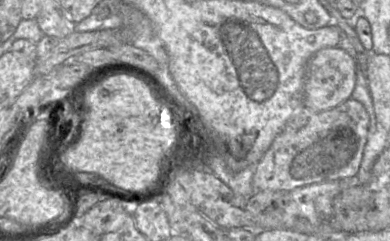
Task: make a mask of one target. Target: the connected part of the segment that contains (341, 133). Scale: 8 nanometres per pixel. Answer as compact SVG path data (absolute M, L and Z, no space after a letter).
M349 98L321 112L302 106L287 121L257 163L253 176L255 191L291 190L327 181L354 181L367 142L369 115L357 100Z

